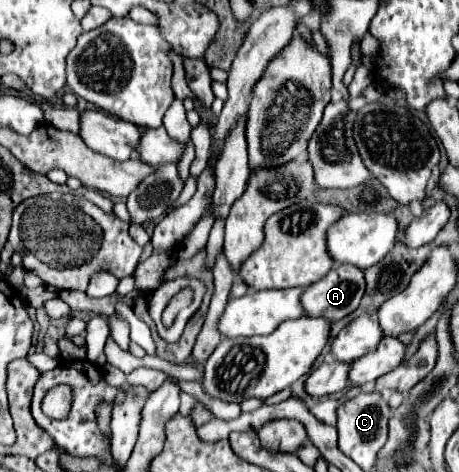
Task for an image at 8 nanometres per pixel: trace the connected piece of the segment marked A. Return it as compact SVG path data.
M333 265L331 271L301 293L305 315L339 321L359 307L365 291L363 271L351 265Z

